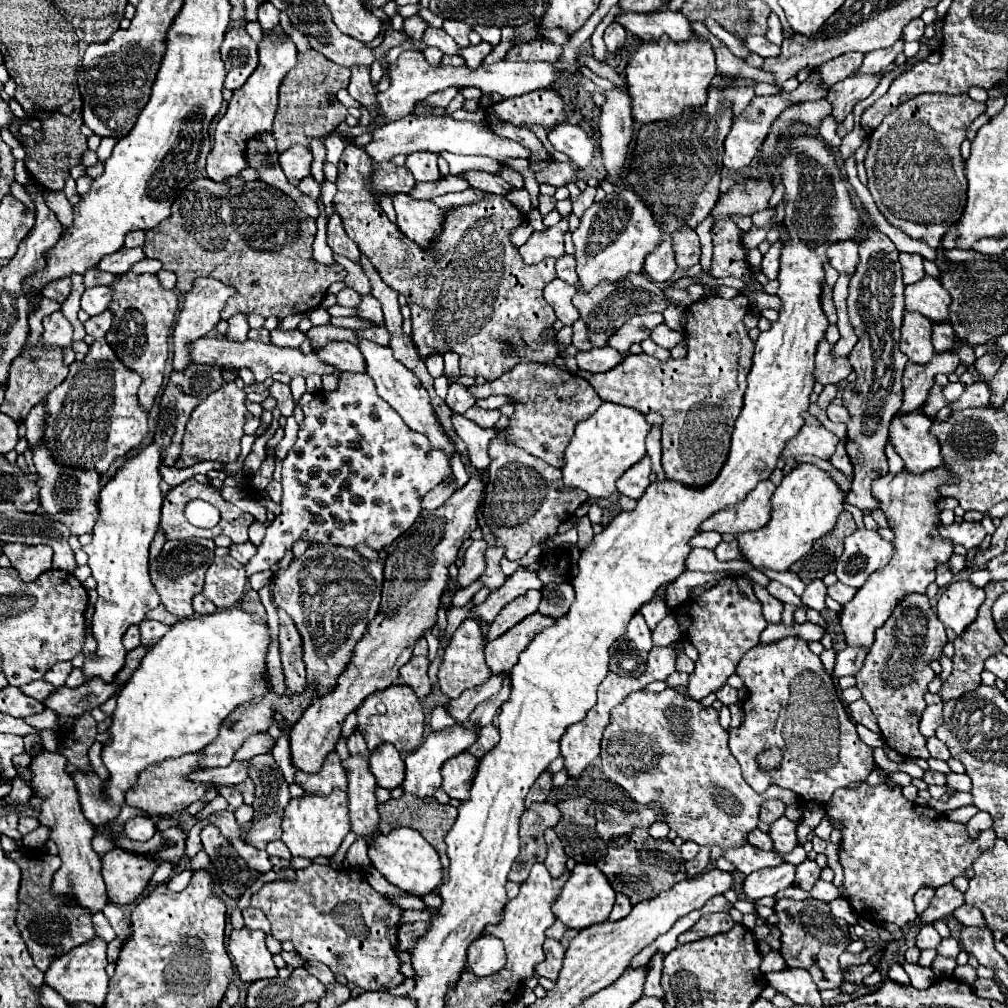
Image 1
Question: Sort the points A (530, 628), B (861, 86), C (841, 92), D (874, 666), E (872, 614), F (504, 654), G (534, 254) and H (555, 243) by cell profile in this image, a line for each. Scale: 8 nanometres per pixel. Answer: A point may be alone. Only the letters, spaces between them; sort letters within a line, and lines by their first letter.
A F
B C
D
E
G H

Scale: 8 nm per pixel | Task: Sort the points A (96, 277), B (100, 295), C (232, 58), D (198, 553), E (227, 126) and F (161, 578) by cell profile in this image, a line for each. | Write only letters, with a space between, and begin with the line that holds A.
A
B
C
D F
E

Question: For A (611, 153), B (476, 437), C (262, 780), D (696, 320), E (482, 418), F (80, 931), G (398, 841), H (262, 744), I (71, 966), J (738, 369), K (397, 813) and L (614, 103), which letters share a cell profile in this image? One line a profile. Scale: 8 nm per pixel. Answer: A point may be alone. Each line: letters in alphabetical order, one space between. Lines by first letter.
A L
B
C
D J
E
F
G
H
I
K

